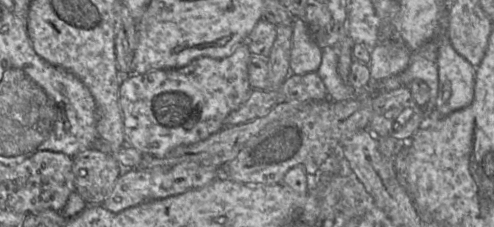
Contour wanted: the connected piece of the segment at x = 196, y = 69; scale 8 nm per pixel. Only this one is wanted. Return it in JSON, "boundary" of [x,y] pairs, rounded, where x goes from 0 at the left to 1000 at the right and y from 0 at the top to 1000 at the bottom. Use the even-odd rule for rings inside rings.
{"boundary":[[[494,181],[457,256],[403,251],[368,300],[253,335],[241,392],[253,630],[291,683],[332,692],[358,648],[445,577],[457,515],[488,471],[510,401],[502,322],[508,247],[502,181]]]}

